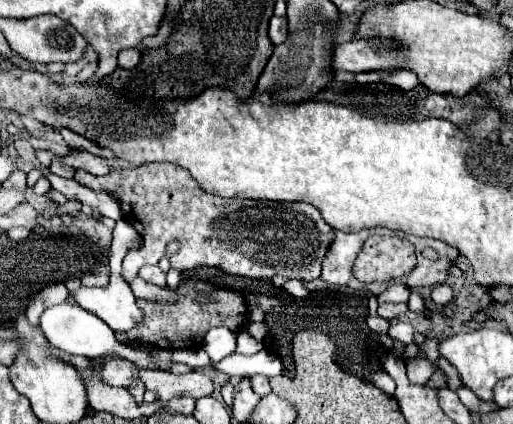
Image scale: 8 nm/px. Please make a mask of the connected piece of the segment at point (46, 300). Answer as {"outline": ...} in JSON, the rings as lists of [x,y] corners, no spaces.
{"outline":[[[61,282],[61,284],[49,284],[49,286],[45,286],[45,288],[29,302],[29,308],[27,308],[27,318],[29,318],[29,322],[31,322],[33,326],[39,324],[41,312],[43,312],[45,308],[53,306],[53,304],[65,302],[67,296],[69,296],[69,292],[67,292],[67,288],[65,288],[63,282]]]}

